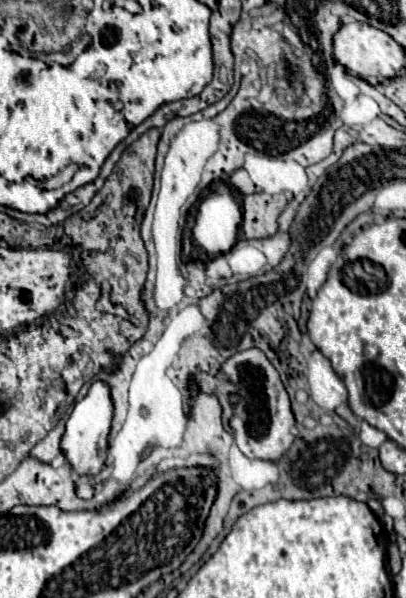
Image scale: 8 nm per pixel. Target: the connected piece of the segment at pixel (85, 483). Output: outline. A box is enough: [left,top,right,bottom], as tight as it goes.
[76,475,96,499]

